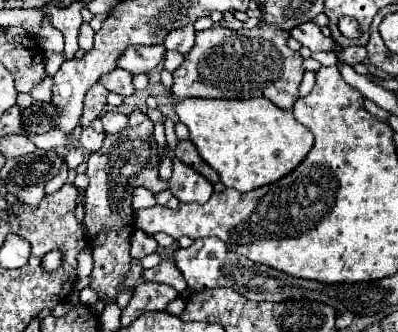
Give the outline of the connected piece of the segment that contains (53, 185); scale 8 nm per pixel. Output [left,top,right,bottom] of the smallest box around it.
[44,163,68,195]

